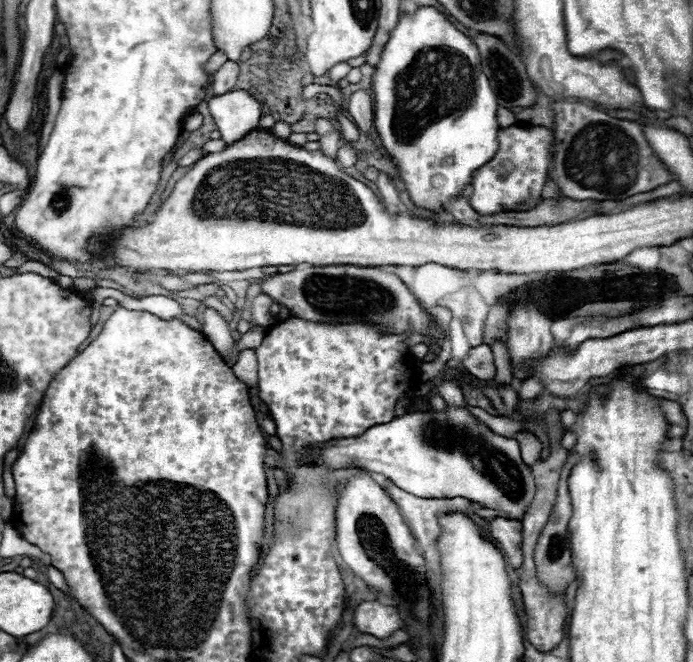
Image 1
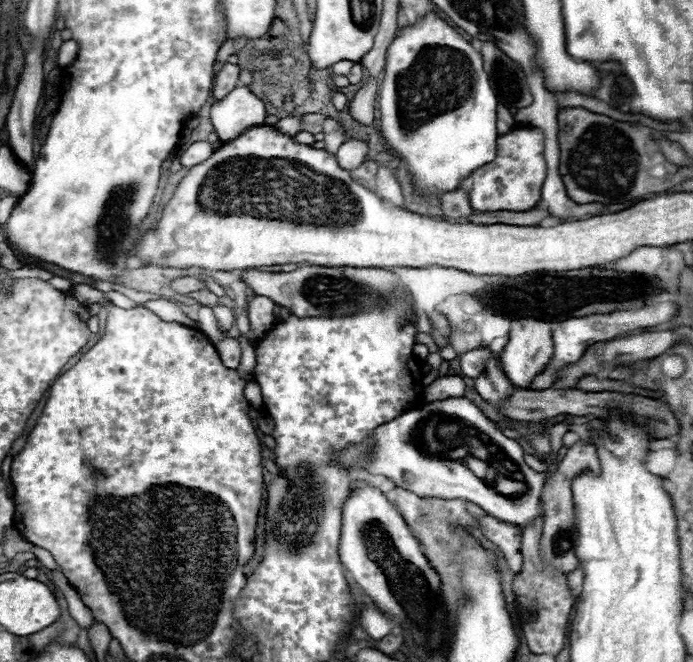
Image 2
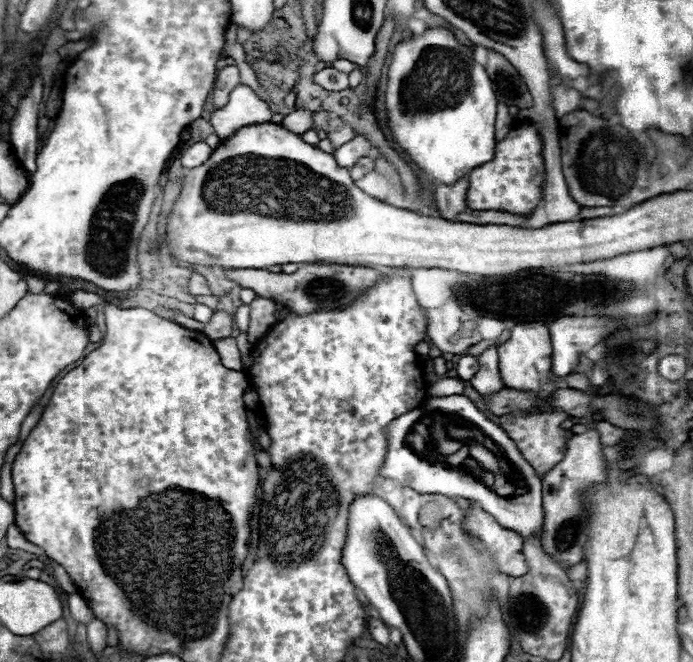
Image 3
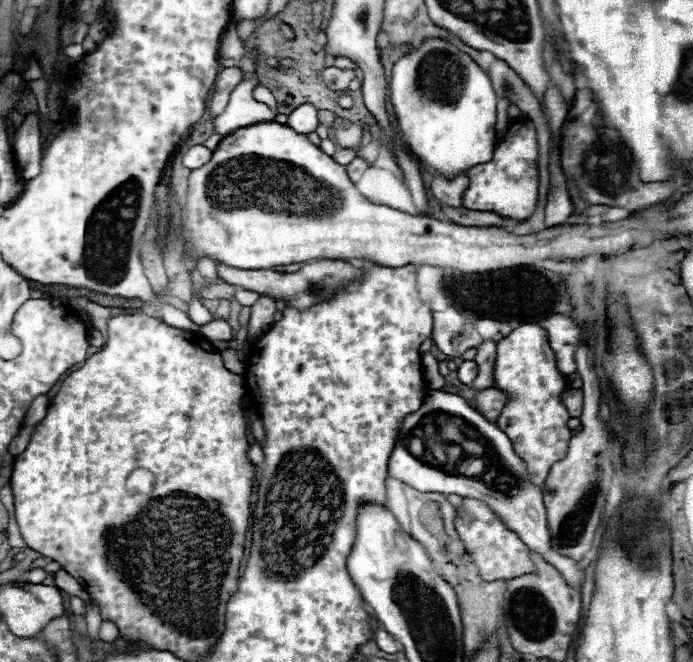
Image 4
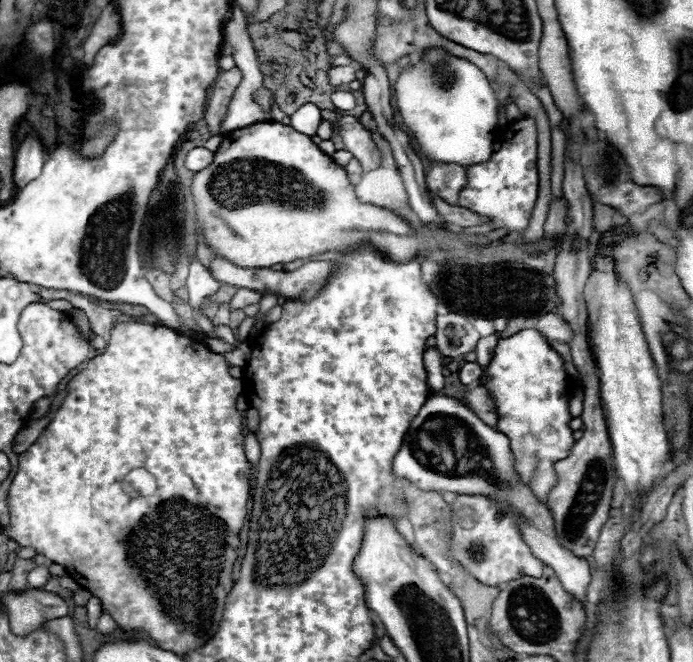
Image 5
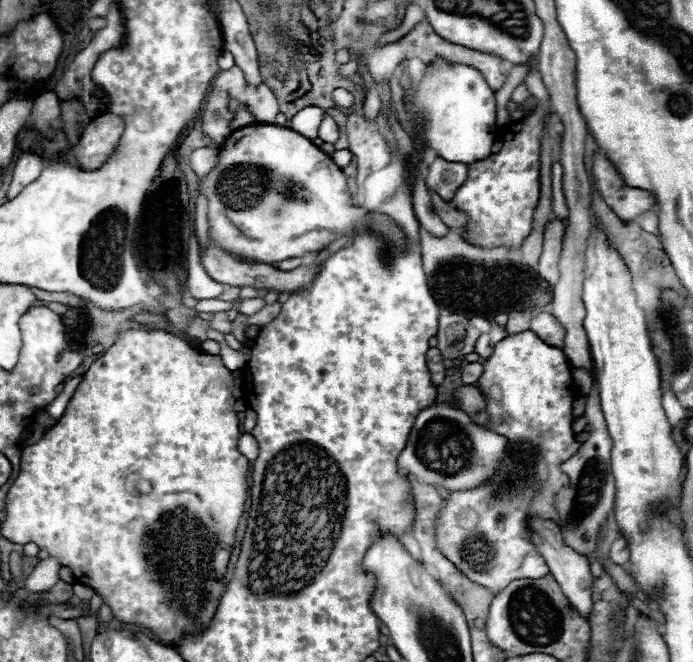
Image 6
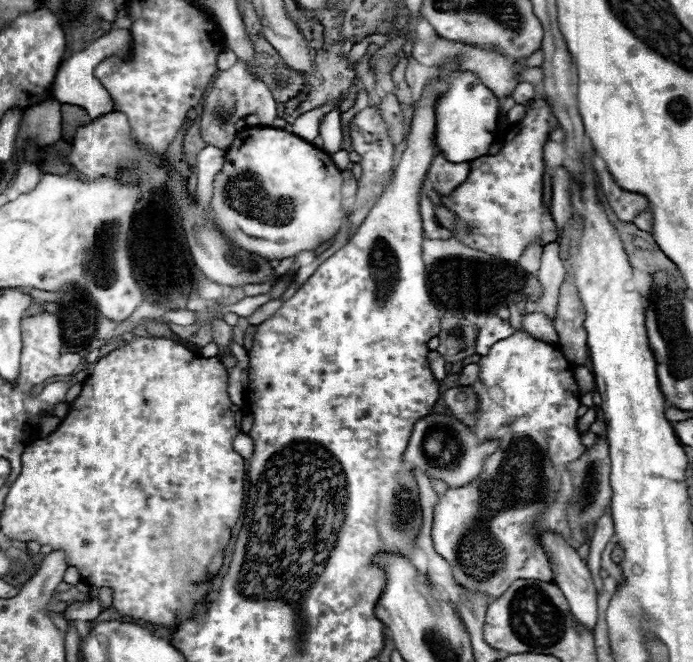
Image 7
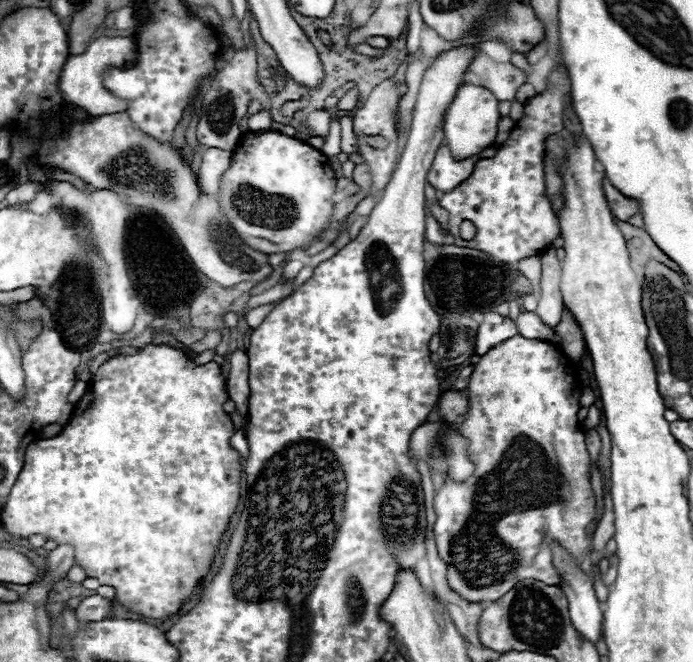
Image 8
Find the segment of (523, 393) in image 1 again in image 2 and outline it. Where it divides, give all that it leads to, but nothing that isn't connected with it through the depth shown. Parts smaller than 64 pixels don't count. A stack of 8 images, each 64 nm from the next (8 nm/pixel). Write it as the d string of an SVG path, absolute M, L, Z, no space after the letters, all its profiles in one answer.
M662 302L658 306L648 306L648 308L638 308L638 310L628 310L628 312L614 312L614 314L606 314L606 316L588 316L588 318L568 318L562 322L560 330L554 330L552 332L552 340L554 340L554 356L552 356L552 362L550 362L550 368L542 374L538 374L532 384L528 386L528 390L546 390L552 386L554 382L554 374L556 370L576 362L582 352L586 350L588 344L594 344L594 342L604 342L604 340L610 340L610 338L616 338L618 334L626 334L630 330L638 330L638 328L650 328L650 326L658 326L658 324L666 324L670 322L674 316L676 316L676 304L672 302Z

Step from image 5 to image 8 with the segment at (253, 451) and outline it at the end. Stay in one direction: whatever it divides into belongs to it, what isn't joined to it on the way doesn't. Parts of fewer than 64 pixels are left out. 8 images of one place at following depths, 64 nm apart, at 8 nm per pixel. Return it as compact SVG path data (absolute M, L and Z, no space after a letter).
M238 430L234 436L232 436L232 448L240 454L240 456L248 456L250 454L250 446L248 446L248 438L244 434L244 430Z

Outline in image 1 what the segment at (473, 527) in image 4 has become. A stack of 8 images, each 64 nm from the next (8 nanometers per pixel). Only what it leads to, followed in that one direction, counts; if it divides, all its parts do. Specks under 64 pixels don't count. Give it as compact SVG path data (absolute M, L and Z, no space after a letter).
M490 520L490 536L496 540L498 548L506 556L506 560L518 568L522 564L522 522L514 520Z

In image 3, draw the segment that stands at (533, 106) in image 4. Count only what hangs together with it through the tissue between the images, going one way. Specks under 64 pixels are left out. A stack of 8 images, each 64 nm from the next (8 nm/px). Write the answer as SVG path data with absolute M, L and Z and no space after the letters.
M488 50L486 72L492 80L498 102L504 102L506 106L518 106L520 110L532 106L534 100L522 76L518 74L518 70L514 70L514 66L510 66L510 62L506 62L506 58L502 58L502 54Z

